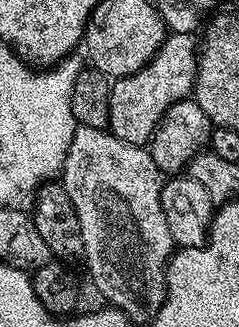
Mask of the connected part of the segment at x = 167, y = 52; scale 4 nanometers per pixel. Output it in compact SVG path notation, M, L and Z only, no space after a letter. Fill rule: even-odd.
M190 32L165 34L164 43L138 73L115 80L108 89L108 126L118 141L144 147L172 105L189 98L196 85L198 39Z

